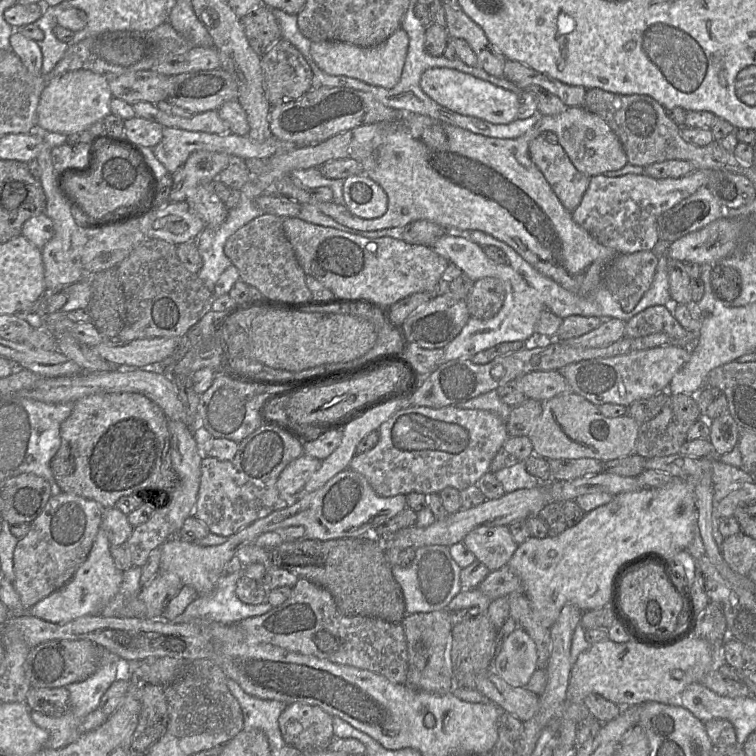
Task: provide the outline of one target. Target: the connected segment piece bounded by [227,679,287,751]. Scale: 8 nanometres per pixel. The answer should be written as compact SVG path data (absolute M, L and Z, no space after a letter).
M227 680L227 686L240 705L243 714L243 730L257 729L268 739L270 750L286 746L281 735L278 719L287 705L277 700L264 700L253 697L242 690L237 682Z

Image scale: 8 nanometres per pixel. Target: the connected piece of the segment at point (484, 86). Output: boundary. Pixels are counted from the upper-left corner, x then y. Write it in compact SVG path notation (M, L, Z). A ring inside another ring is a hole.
M430 68L423 72L420 87L439 105L461 115L475 117L492 124L508 124L517 119L520 94L469 74L449 68Z

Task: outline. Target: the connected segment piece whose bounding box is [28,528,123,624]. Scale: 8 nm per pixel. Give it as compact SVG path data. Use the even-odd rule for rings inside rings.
M99 528L87 559L73 577L63 587L31 607L29 614L54 624L66 624L84 616L101 616L104 608L119 592L122 581L123 572L114 565L107 535Z

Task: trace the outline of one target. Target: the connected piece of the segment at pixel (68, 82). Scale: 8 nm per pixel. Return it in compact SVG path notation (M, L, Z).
M88 70L66 73L51 80L44 88L37 108L37 129L66 136L87 130L110 114L109 104L112 98L109 82L99 74Z

